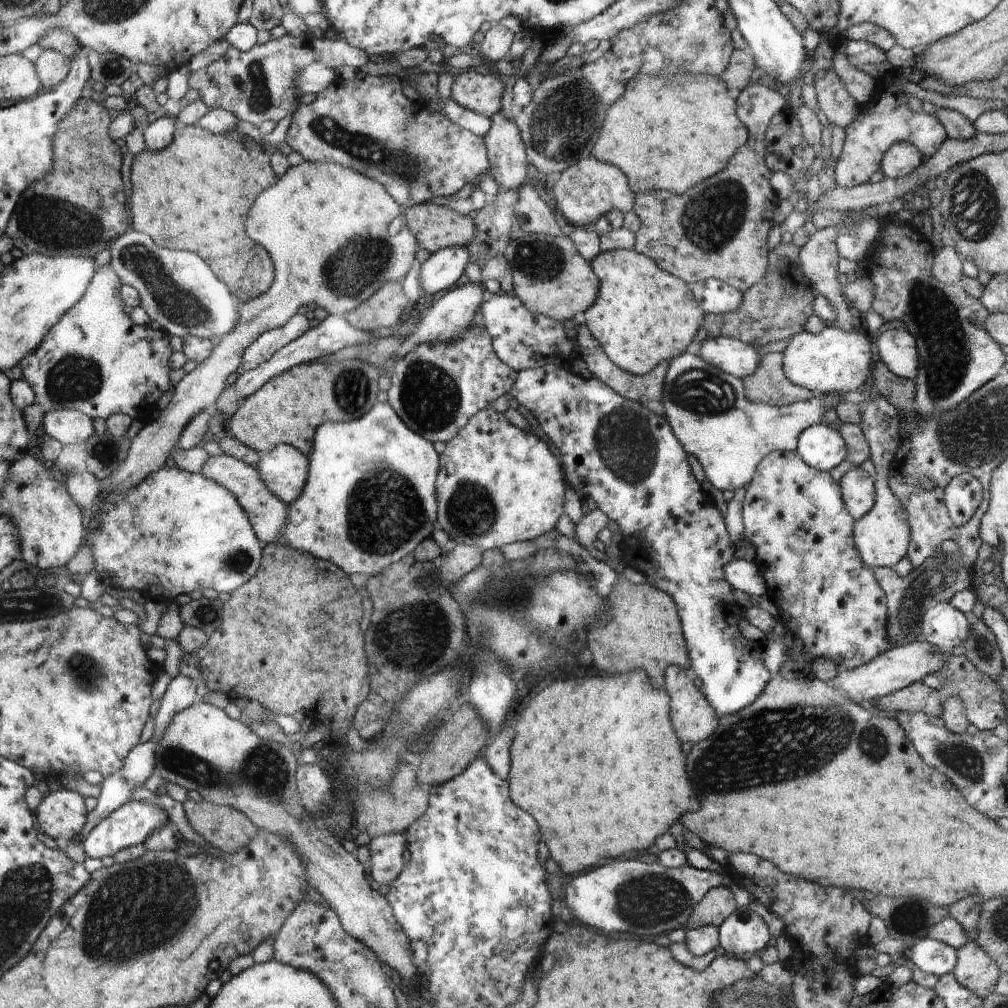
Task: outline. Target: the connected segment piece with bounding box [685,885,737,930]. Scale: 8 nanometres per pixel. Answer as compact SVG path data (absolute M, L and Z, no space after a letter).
M720 885L711 888L687 920L685 930L700 928L703 925L714 925L718 929L736 909L736 899L730 887Z

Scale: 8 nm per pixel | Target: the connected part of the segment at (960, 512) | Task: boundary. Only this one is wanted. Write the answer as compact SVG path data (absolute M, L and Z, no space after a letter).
M962 473L955 476L946 490L946 506L949 517L955 526L964 526L983 499L980 480L972 474Z

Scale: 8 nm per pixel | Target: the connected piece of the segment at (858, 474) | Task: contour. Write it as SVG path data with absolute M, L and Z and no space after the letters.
M861 467L848 470L840 479L844 504L848 512L862 519L875 506L875 481L872 473Z

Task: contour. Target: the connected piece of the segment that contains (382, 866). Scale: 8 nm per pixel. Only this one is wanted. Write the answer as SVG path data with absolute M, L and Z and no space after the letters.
M405 834L380 835L369 843L372 876L377 887L390 884L405 867L402 853L407 848Z

